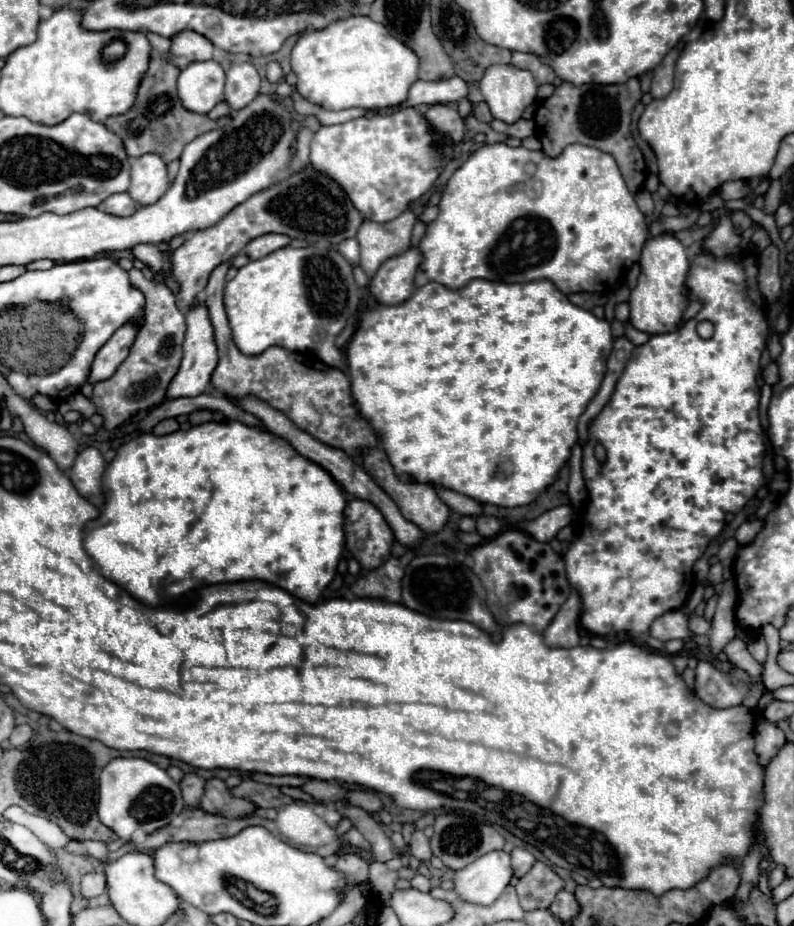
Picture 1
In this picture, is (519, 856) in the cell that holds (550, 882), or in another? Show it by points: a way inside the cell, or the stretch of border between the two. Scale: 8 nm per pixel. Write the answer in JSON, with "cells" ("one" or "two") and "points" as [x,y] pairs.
{"cells":"two","points":[[515,880],[524,877],[537,860]]}

